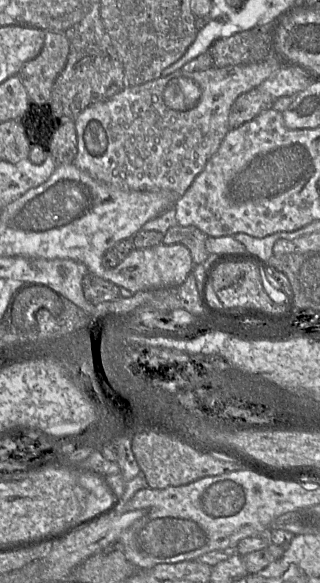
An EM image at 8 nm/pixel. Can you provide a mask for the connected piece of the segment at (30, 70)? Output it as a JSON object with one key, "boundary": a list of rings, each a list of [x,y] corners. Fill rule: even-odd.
{"boundary":[[[45,32],[40,53],[18,72],[31,103],[48,104],[57,76],[64,69],[69,54],[65,33]]]}

